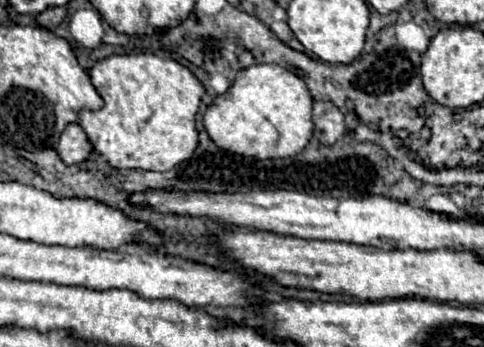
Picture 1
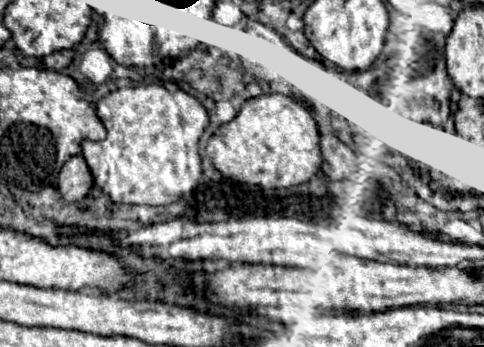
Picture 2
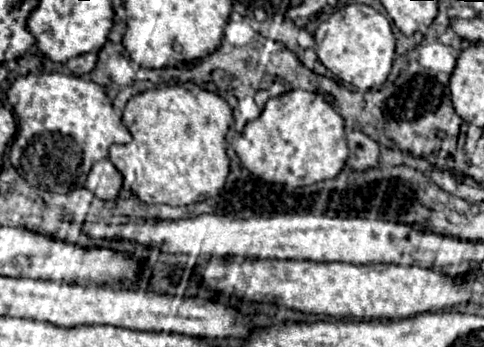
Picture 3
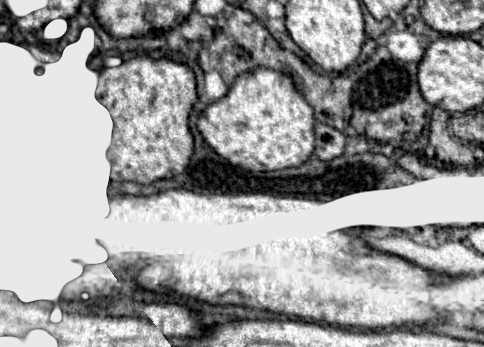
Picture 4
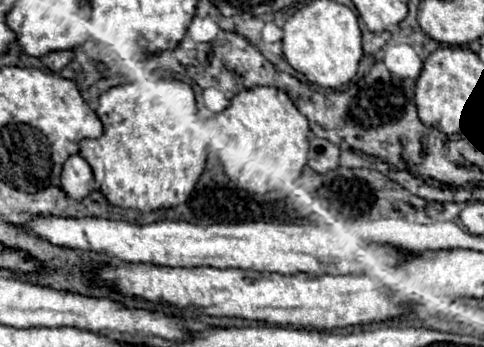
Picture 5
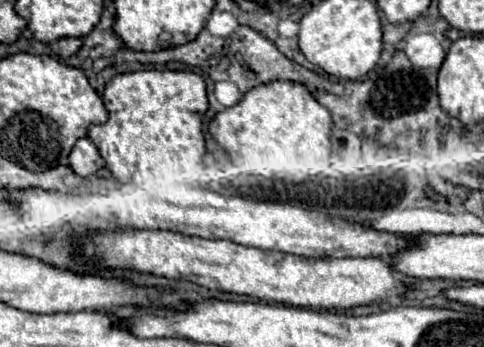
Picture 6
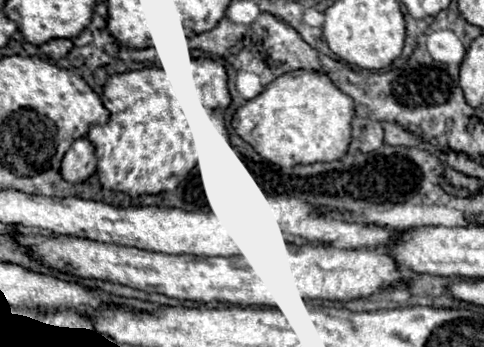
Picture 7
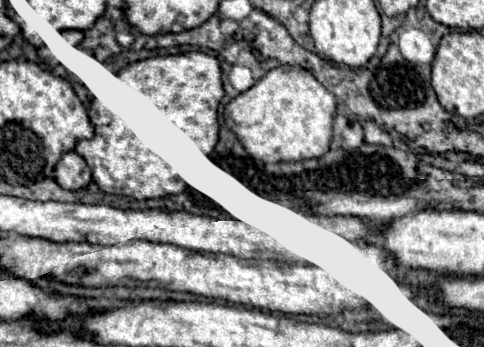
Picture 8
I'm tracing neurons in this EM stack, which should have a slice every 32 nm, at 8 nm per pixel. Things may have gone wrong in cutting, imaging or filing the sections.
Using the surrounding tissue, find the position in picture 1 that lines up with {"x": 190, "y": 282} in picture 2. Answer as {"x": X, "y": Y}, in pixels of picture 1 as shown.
{"x": 181, "y": 238}

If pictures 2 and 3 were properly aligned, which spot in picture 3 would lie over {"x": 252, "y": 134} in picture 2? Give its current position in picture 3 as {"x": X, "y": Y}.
{"x": 276, "y": 132}

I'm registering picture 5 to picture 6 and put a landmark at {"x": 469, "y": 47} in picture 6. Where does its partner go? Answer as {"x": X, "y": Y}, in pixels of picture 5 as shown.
{"x": 447, "y": 58}

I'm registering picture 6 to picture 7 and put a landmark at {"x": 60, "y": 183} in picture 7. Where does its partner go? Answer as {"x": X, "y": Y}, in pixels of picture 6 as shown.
{"x": 74, "y": 178}

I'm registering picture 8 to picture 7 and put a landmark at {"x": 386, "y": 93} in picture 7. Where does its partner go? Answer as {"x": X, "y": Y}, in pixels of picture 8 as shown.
{"x": 363, "y": 92}

